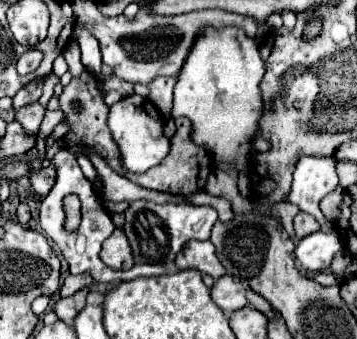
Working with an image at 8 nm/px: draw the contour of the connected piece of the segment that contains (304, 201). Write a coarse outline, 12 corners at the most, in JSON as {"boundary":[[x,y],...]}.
{"boundary":[[303,156],[293,174],[289,202],[321,222],[323,196],[339,184],[335,158]]}

